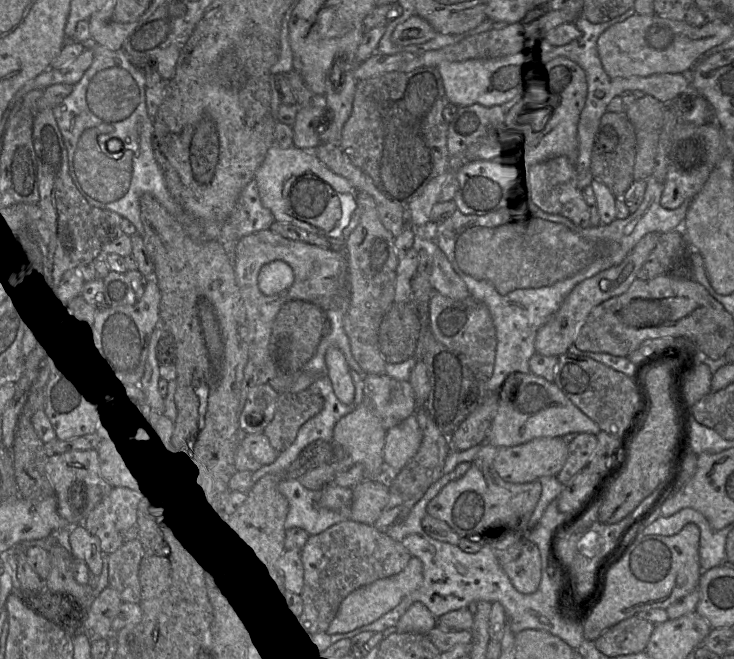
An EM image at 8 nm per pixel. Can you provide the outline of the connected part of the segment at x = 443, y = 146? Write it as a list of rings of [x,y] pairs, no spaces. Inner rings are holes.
[[[422,66],[408,73],[390,72],[365,79],[357,83],[352,112],[343,127],[338,147],[356,168],[372,179],[388,200],[407,209],[431,180],[449,171],[449,123],[443,118],[443,110],[449,103],[436,67]]]

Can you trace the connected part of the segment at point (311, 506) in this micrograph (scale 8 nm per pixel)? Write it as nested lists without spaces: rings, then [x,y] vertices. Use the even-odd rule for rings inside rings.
[[[282,479],[278,489],[288,502],[285,530],[300,528],[314,536],[348,519],[347,513],[318,508],[319,491],[306,489],[298,480]]]

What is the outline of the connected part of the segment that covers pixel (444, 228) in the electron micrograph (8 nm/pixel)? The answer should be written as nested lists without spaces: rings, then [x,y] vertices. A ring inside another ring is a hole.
[[[508,150],[493,161],[509,165],[518,172],[520,187],[517,198],[511,204],[483,215],[465,215],[456,210],[444,222],[432,227],[433,240],[464,281],[470,295],[484,303],[491,315],[496,330],[497,347],[492,375],[485,382],[487,392],[499,391],[507,377],[513,373],[530,373],[529,360],[536,353],[537,332],[558,311],[577,284],[619,264],[647,233],[667,233],[681,229],[692,202],[692,199],[686,200],[675,209],[664,208],[660,203],[664,184],[651,174],[646,179],[643,200],[635,212],[625,219],[616,218],[607,225],[581,228],[562,214],[546,211],[536,202],[531,186],[531,165],[522,156]]]

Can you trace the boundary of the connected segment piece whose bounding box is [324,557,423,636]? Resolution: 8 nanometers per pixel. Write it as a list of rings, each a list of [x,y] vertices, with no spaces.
[[[411,557],[406,567],[398,574],[380,579],[350,593],[341,603],[335,618],[324,635],[332,636],[349,633],[364,625],[368,625],[395,608],[406,596],[418,590],[423,583],[423,565],[415,557]]]

